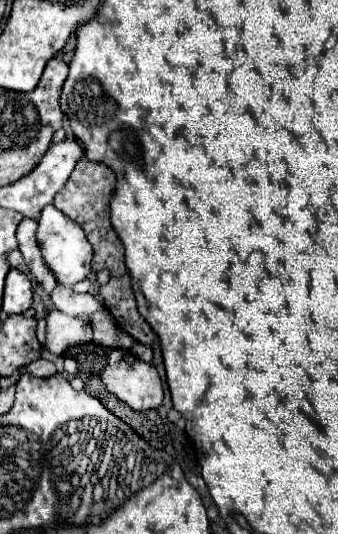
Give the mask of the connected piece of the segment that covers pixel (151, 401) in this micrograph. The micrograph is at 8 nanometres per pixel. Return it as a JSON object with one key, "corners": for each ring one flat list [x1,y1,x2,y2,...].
{"corners":[[113,349,109,353,107,365,101,371,101,379,107,387,107,391,113,393,119,401,127,403,133,411,157,409,163,401,163,385,161,385,157,369,151,363,145,363,145,361,133,357,133,353,127,349]]}

